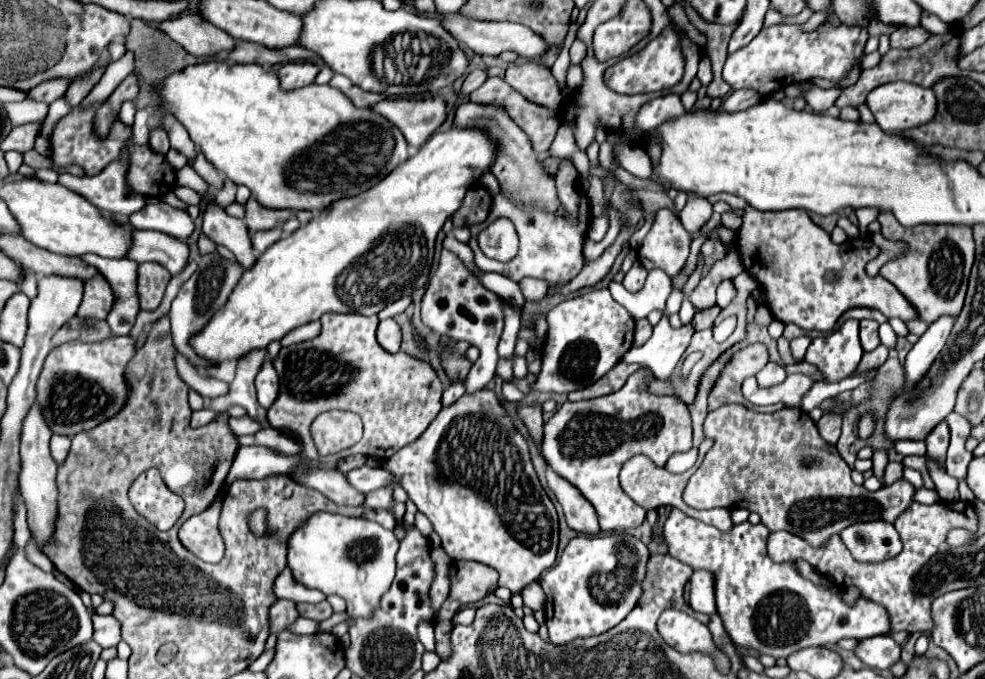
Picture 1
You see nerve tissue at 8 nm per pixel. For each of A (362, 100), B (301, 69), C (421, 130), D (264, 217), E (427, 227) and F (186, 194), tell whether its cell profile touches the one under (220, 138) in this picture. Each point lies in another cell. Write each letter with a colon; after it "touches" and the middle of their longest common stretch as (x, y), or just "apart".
A: touches (347, 97)
B: touches (291, 89)
C: touches (391, 124)
D: touches (270, 207)
E: touches (367, 189)
F: apart

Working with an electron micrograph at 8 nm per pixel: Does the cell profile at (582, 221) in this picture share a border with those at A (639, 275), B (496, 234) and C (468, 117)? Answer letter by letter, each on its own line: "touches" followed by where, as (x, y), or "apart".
A: apart
B: touches (486, 226)
C: touches (537, 203)

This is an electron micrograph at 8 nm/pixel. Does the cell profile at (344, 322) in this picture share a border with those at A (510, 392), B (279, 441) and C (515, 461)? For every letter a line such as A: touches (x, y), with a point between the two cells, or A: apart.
A: apart
B: touches (290, 434)
C: touches (415, 439)

